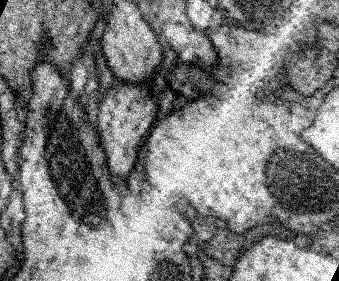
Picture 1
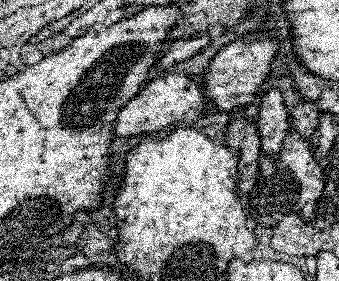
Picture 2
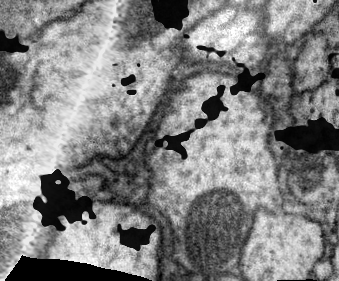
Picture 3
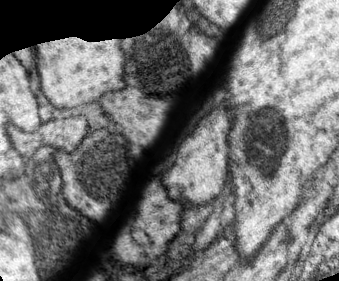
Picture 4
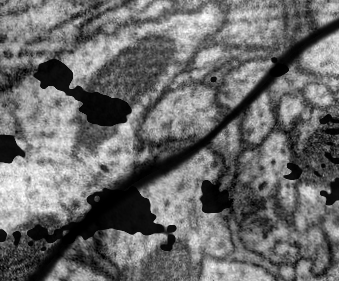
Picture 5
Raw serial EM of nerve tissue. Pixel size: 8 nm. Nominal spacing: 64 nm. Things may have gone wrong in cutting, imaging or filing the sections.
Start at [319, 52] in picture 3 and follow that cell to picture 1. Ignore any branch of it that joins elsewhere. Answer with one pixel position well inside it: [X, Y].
[193, 47]

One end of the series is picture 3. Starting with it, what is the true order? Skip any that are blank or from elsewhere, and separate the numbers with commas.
3, 5, 1, 2, 4

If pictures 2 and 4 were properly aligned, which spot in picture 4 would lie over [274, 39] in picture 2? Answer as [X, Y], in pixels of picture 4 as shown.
[115, 276]

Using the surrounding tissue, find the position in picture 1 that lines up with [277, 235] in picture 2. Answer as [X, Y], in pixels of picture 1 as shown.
[303, 89]

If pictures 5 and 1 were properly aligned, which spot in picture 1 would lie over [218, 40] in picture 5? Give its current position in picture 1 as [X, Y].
[67, 49]

